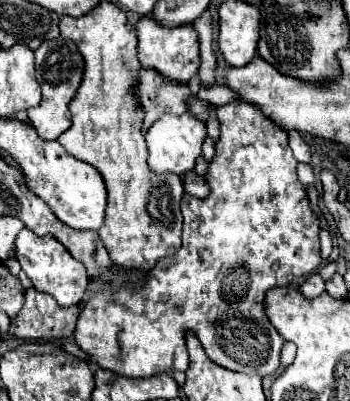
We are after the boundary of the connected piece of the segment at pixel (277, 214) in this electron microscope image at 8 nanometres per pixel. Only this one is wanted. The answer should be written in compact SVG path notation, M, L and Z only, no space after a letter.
M242 100L218 106L216 114L220 120L220 138L206 174L212 192L206 198L184 194L180 204L184 216L182 248L162 258L142 286L122 282L96 292L80 312L74 339L90 356L92 364L128 378L148 378L162 370L168 374L176 370L184 372L188 368L184 334L194 330L204 352L226 370L268 376L280 366L284 340L264 314L264 294L274 286L296 282L322 264L318 242L320 222L312 212L304 184L296 176L298 162L288 146L288 134L276 128L258 106L254 108Z

